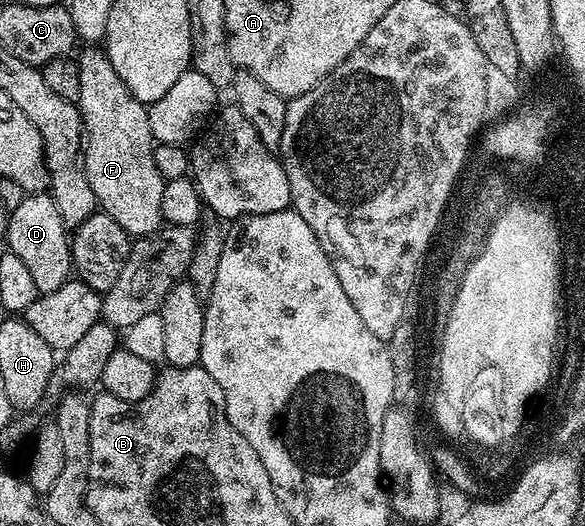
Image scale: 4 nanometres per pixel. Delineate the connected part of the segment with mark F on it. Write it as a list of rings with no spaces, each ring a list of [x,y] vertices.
[[[87,46],[77,56],[81,94],[79,113],[83,119],[83,169],[93,189],[96,205],[109,213],[132,238],[150,236],[164,223],[161,210],[163,176],[157,170],[155,145],[148,105],[142,104],[121,82],[106,51]]]

